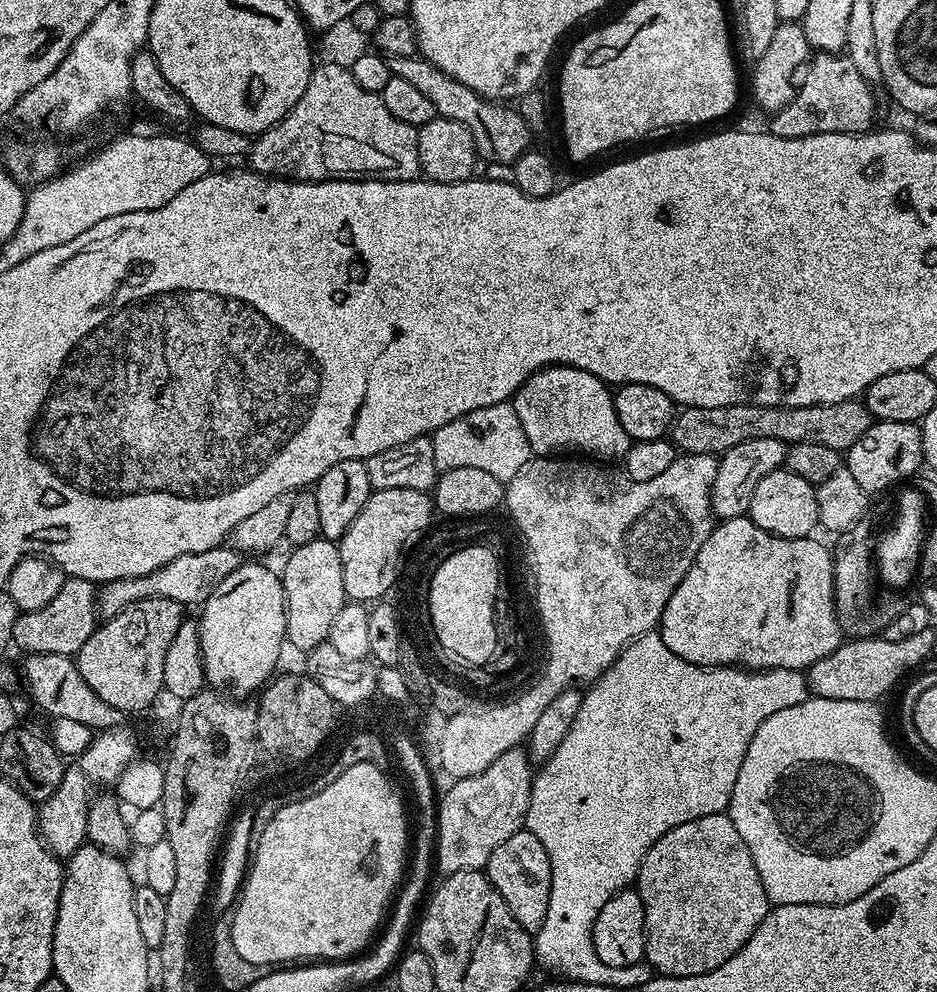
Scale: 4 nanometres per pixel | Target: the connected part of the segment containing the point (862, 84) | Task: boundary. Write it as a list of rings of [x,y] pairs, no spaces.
[[[813,55],[799,81],[796,97],[782,106],[782,110],[771,113],[769,120],[772,121],[766,124],[767,131],[778,138],[867,132],[873,127],[872,119],[876,116],[876,100],[872,92],[873,85],[868,84],[862,74],[858,74],[854,62],[850,62],[847,55]]]

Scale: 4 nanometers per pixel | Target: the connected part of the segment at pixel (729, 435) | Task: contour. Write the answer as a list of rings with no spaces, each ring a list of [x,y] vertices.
[[[859,399],[818,406],[754,406],[753,404],[735,404],[717,408],[684,408],[673,419],[670,439],[684,454],[710,454],[716,456],[741,442],[754,442],[758,438],[778,438],[785,445],[798,442],[818,442],[830,446],[835,452],[843,453],[862,434],[866,434],[874,418],[868,408]]]

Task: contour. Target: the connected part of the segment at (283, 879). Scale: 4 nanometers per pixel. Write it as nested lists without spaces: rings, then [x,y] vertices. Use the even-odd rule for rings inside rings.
[[[374,763],[352,766],[344,774],[339,775],[326,790],[321,790],[318,794],[309,797],[289,799],[287,804],[270,818],[267,829],[263,831],[262,842],[259,843],[256,854],[251,857],[250,867],[247,870],[242,891],[239,893],[238,903],[230,916],[234,947],[237,948],[238,954],[242,954],[242,958],[246,958],[246,962],[265,966],[284,966],[289,962],[304,962],[309,958],[319,958],[324,962],[336,962],[341,958],[355,957],[369,947],[370,941],[377,935],[378,929],[385,919],[390,901],[397,895],[398,889],[405,879],[406,861],[410,856],[410,820],[409,817],[408,820],[404,817],[404,804],[400,801],[395,786],[388,781],[388,776],[384,772],[386,771],[383,767]]]

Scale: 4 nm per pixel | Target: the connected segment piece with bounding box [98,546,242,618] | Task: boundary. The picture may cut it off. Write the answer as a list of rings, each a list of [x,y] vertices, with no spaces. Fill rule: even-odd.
[[[231,546],[211,548],[198,554],[182,554],[182,558],[174,558],[174,562],[168,562],[166,566],[162,566],[150,574],[142,574],[138,578],[112,580],[108,584],[99,585],[99,615],[104,618],[114,617],[126,606],[146,598],[170,598],[185,606],[203,605],[204,601],[210,598],[210,594],[214,594],[214,590],[218,590],[218,585],[229,574],[234,574],[234,570],[240,568],[241,563],[241,553]]]

